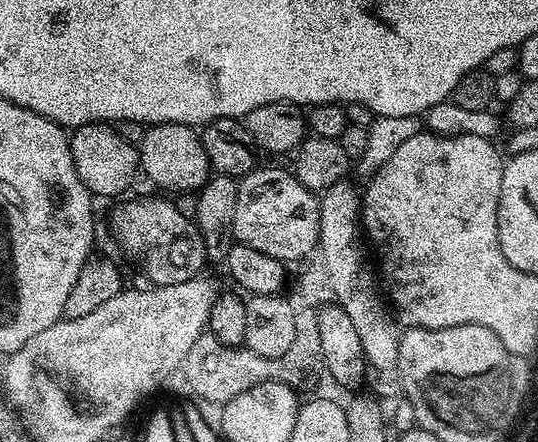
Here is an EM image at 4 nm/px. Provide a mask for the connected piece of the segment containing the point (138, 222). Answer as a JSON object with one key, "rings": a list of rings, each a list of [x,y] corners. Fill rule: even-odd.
{"rings":[[[143,195],[140,199],[124,198],[111,211],[111,231],[119,247],[139,262],[148,284],[164,287],[181,281],[189,281],[200,274],[203,263],[208,262],[207,243],[204,242],[192,220],[181,217],[170,198],[158,199],[155,195]]]}

